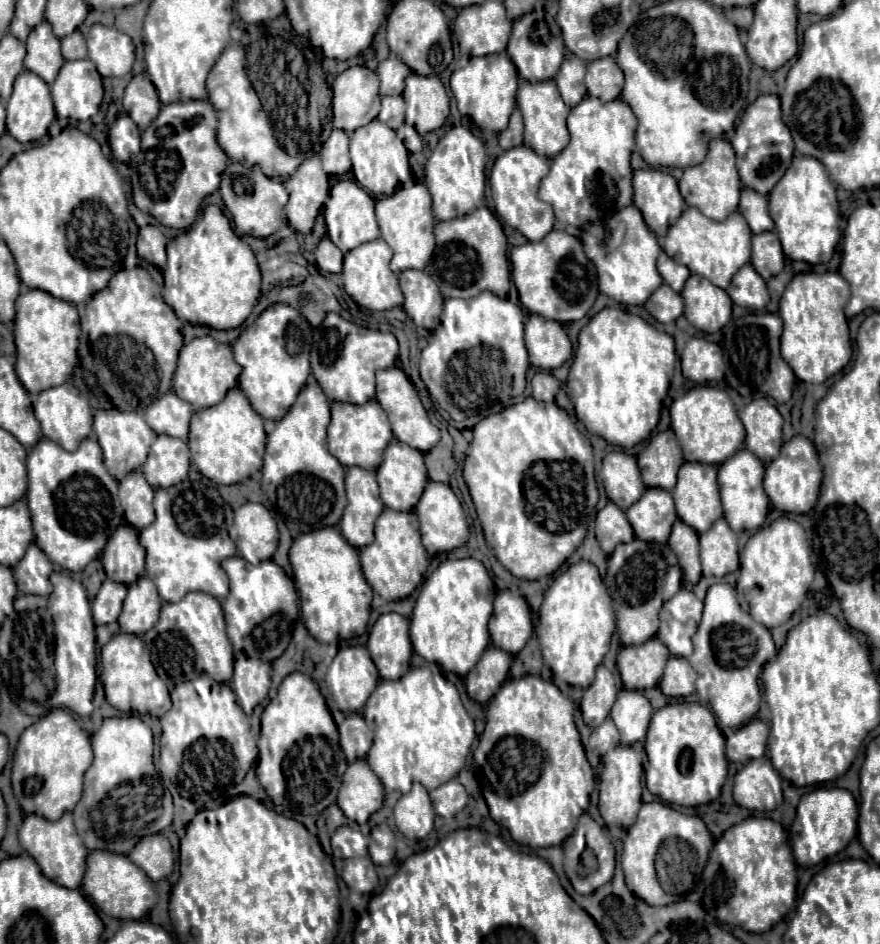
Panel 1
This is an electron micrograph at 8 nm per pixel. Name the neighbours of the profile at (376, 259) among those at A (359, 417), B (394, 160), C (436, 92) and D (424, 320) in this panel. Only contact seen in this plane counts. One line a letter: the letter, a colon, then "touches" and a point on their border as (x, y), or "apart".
A: apart
B: apart
C: apart
D: touches (400, 289)

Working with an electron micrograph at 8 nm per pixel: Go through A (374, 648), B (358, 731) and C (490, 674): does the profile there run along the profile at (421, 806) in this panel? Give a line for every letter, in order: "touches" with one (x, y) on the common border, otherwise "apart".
A: apart
B: apart
C: apart

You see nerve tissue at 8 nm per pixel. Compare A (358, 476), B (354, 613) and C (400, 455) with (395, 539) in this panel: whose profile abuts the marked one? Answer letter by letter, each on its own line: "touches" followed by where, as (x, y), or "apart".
A: touches (373, 530)
B: touches (362, 570)
C: touches (397, 509)

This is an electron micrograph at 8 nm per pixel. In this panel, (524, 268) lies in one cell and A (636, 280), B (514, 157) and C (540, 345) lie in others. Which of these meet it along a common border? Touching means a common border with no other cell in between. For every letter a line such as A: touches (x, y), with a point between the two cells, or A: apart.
A: touches (590, 261)
B: touches (542, 238)
C: touches (546, 318)

